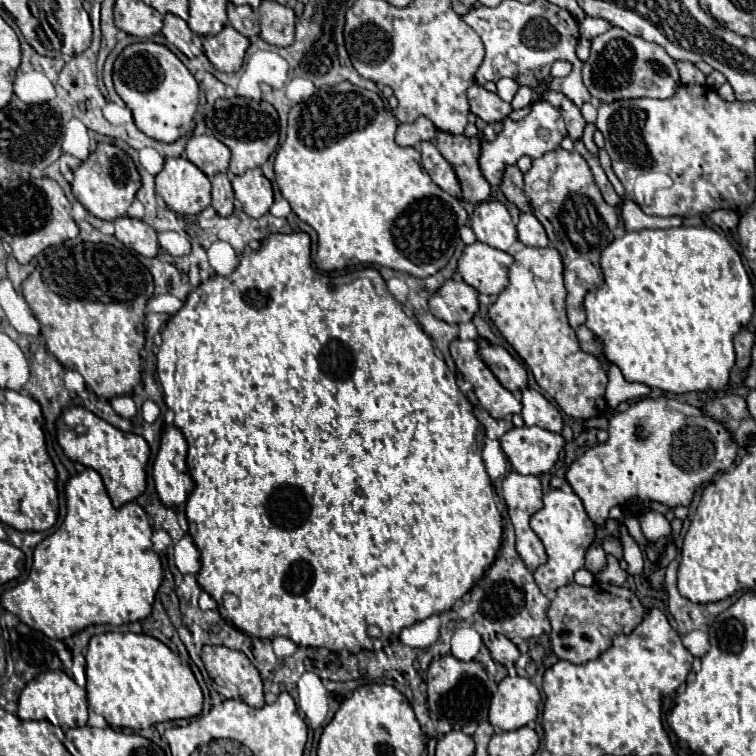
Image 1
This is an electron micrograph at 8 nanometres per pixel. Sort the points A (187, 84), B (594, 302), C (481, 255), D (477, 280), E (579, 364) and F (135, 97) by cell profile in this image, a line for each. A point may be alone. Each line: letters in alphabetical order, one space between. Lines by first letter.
A F
B
C D
E

